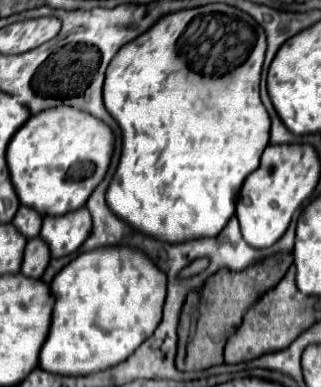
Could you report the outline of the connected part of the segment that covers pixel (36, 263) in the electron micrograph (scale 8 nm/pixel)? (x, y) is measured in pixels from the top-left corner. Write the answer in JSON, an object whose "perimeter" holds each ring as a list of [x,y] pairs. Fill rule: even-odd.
{"perimeter":[[[35,237],[35,239],[29,239],[27,241],[27,247],[25,247],[25,257],[23,257],[23,265],[21,265],[21,273],[25,277],[31,277],[31,279],[39,279],[49,263],[49,249],[47,245]]]}

